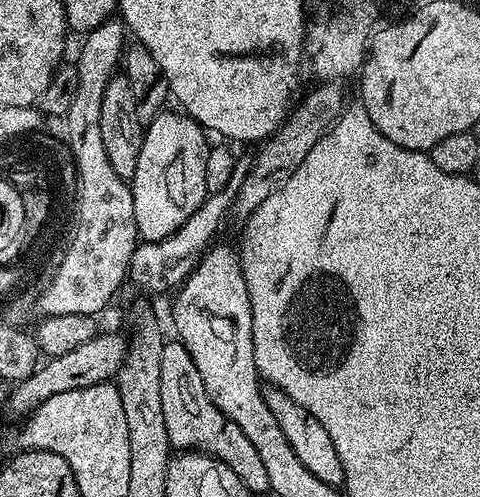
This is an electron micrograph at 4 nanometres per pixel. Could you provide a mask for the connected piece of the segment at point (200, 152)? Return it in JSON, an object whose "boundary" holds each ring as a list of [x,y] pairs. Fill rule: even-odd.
{"boundary":[[[177,112],[159,113],[145,126],[142,135],[140,159],[136,163],[132,188],[138,235],[143,242],[160,241],[172,235],[207,196],[204,183],[207,134],[193,117]]]}

